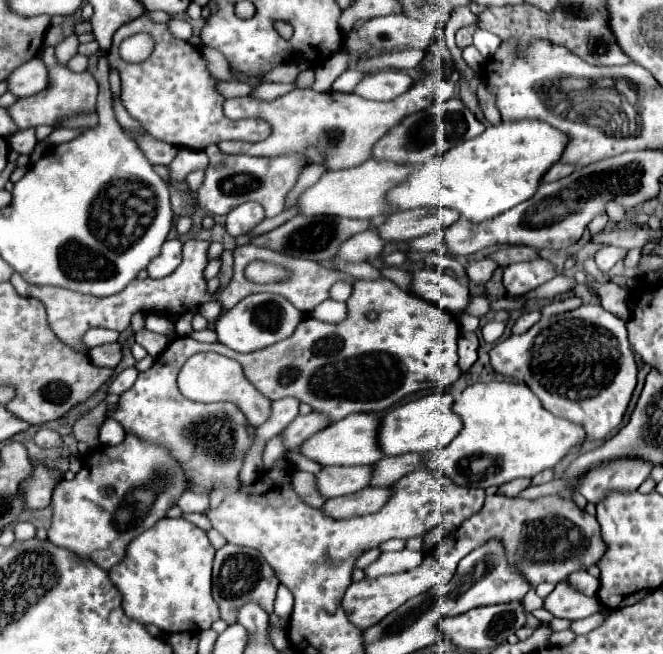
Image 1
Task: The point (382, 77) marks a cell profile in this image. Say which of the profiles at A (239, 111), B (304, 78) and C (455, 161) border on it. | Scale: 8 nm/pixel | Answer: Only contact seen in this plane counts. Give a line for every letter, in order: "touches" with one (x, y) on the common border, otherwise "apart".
A: touches (384, 100)
B: apart
C: apart

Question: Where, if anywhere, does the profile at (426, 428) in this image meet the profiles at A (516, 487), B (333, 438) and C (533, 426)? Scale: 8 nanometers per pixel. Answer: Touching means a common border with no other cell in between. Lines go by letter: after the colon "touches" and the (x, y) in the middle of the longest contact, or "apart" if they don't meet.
A: apart
B: touches (375, 438)
C: touches (456, 433)

